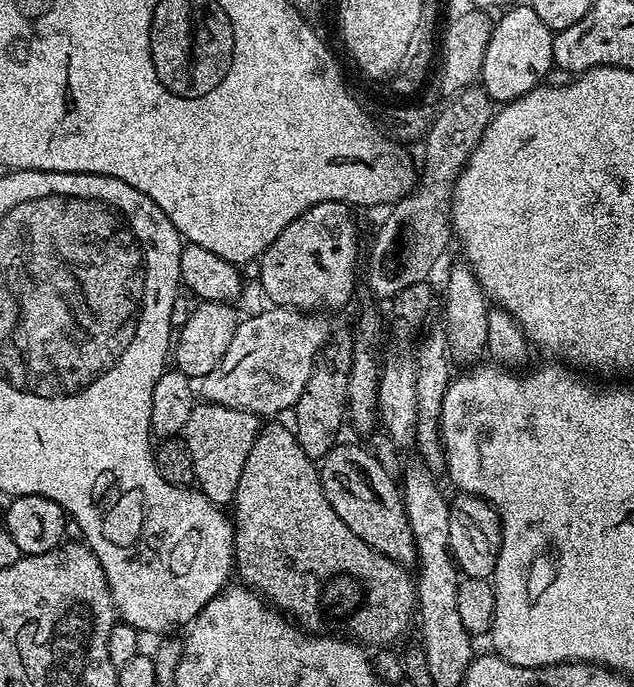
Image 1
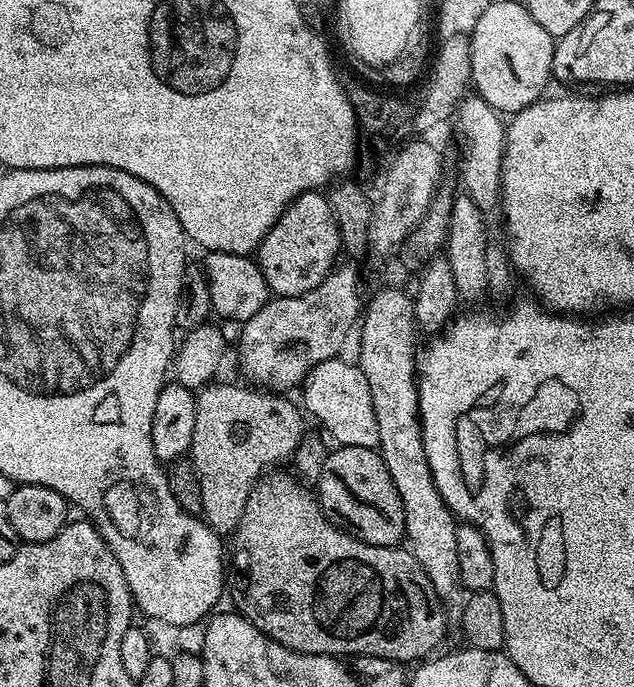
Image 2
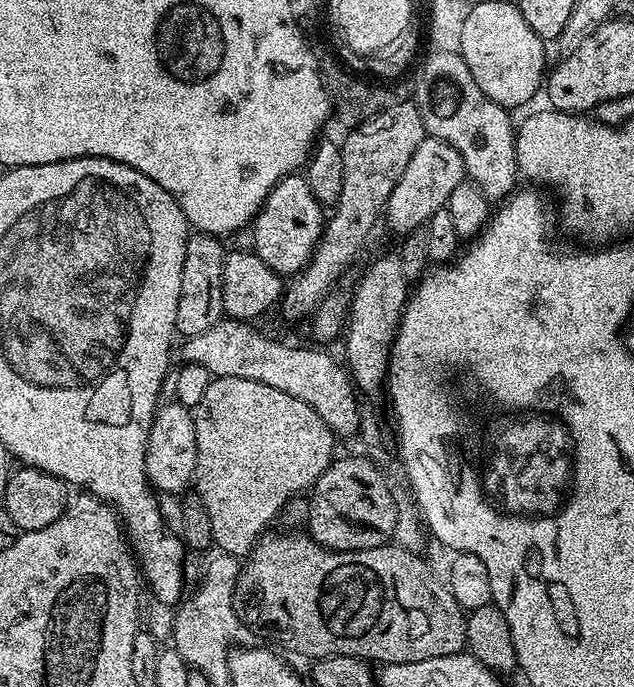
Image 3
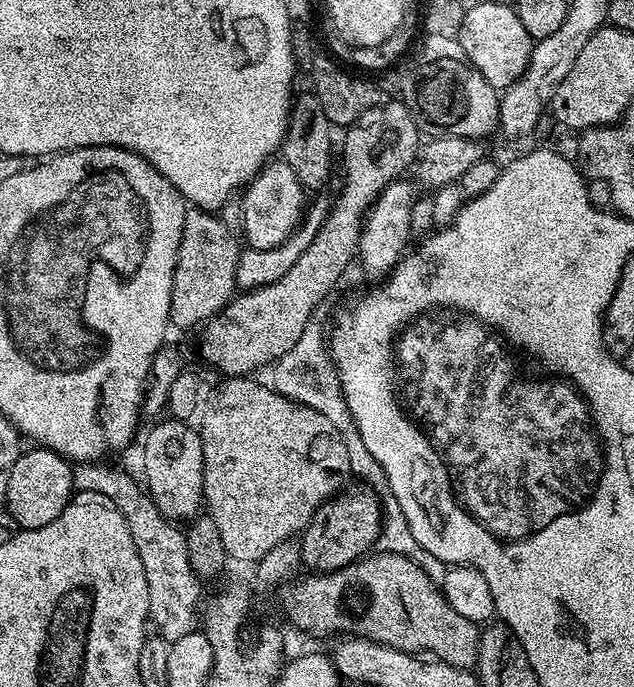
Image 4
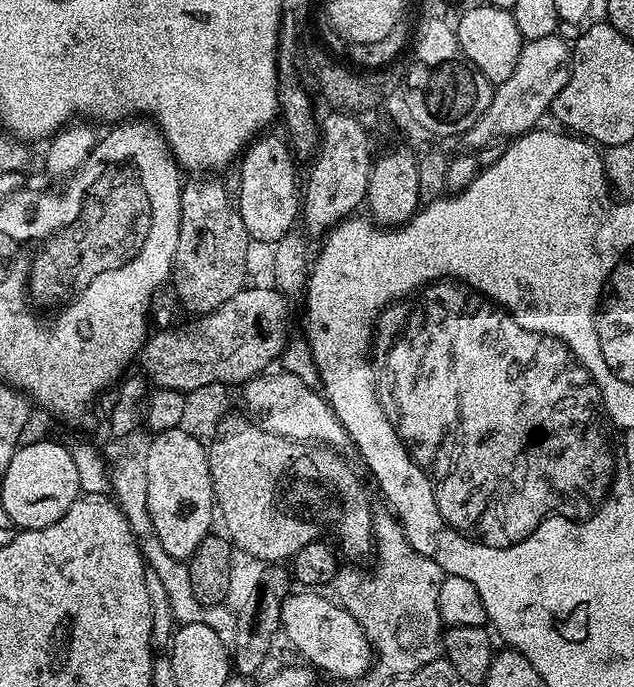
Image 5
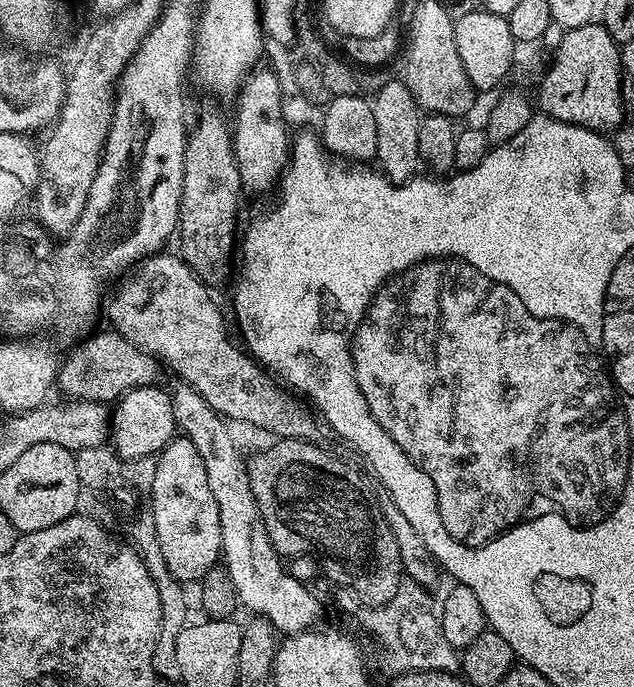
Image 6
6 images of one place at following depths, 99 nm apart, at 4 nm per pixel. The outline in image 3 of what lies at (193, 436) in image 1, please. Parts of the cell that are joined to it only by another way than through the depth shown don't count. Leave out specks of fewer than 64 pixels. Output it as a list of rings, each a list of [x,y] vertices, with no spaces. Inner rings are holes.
[[[250,378],[209,379],[206,394],[202,394],[202,402],[196,404],[192,417],[194,438],[198,442],[194,492],[196,488],[198,501],[210,516],[215,547],[239,558],[247,557],[257,540],[269,531],[268,523],[281,515],[284,504],[307,493],[330,467],[338,452],[337,437],[302,398],[274,390],[266,382],[250,382]]]

